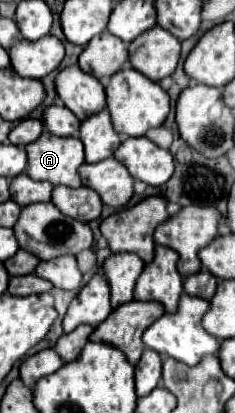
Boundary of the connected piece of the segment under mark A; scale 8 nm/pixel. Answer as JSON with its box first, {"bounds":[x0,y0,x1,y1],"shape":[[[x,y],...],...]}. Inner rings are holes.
{"bounds":[26,131,84,187],"shape":[[[44,131],[38,141],[26,145],[26,153],[26,173],[32,179],[66,187],[82,185],[78,167],[84,163],[84,145],[78,137],[56,137]]]}

